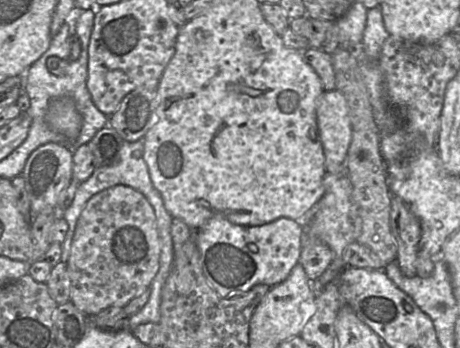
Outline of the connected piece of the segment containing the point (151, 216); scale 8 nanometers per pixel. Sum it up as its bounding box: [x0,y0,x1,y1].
[68,184,160,316]

